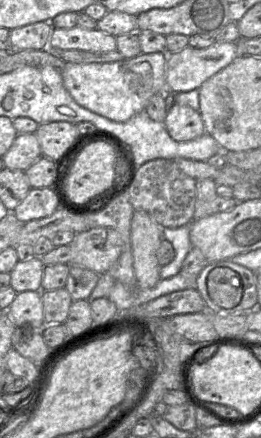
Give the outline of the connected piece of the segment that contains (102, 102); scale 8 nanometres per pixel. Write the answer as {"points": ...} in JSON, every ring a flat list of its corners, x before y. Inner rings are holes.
{"points":[[167,52,141,53,131,59,110,63,65,63,61,69,63,83,72,98,84,108,115,122,126,122,135,115,145,112,145,108,156,94,165,94]]}

